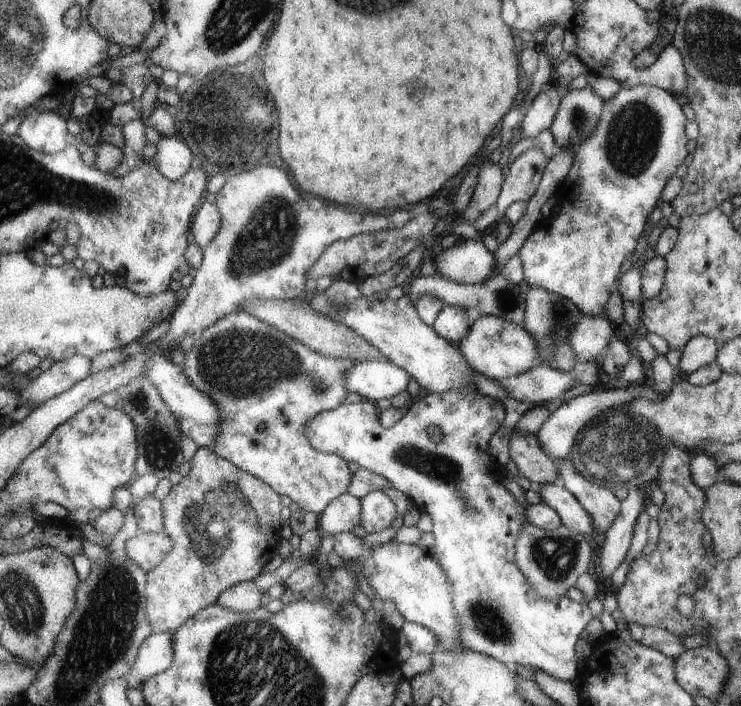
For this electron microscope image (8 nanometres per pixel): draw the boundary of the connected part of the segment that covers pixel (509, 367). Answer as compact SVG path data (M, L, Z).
M478 316L473 320L467 336L463 336L457 346L461 356L467 360L467 364L475 373L497 382L531 370L537 356L537 348L531 334L524 330L523 326L501 320L497 316Z

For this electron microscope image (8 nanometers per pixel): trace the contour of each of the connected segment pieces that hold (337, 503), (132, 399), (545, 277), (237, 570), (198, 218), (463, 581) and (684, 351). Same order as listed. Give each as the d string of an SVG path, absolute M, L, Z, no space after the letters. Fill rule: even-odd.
M343 493L331 500L318 515L317 529L322 535L350 532L359 523L359 499Z
M145 375L133 378L129 384L121 386L116 394L118 400L114 408L127 412L137 426L139 444L139 456L135 464L137 475L154 475L160 480L167 479L171 472L177 471L185 462L185 456L181 456L183 452L181 440L184 436L179 430L177 418L163 401L157 386L151 384Z
M636 85L632 88L620 88L620 90L608 100L603 100L603 106L601 106L601 112L599 112L599 118L597 118L595 128L593 128L583 140L575 143L571 168L569 168L569 172L565 174L565 182L571 182L571 186L573 186L573 198L561 206L561 212L557 213L557 216L553 218L553 222L551 222L547 228L543 228L543 230L537 228L537 230L533 230L533 232L525 238L523 246L521 246L516 253L517 256L519 256L519 260L521 260L523 284L525 287L529 285L537 286L537 288L543 288L543 290L547 290L548 292L559 294L559 296L571 300L571 303L575 304L582 314L593 314L593 316L605 314L604 307L613 289L613 282L615 282L615 278L617 278L617 274L619 274L620 266L623 264L626 256L633 252L637 240L642 236L649 215L655 208L655 205L661 202L660 194L665 183L674 175L676 168L688 160L688 152L685 148L687 144L684 132L685 121L686 118L683 112L681 112L679 102L677 102L669 92L665 92L659 88L653 88L653 86Z
M209 447L200 448L195 456L190 461L190 470L188 474L181 479L181 481L172 486L170 493L162 500L163 510L163 533L167 534L174 542L173 548L169 554L165 554L163 562L157 568L153 568L147 574L146 597L147 597L147 620L151 622L154 628L154 633L167 632L175 633L183 624L187 624L187 620L191 620L193 616L198 616L199 612L203 611L209 606L217 603L219 596L226 592L229 588L235 587L237 584L242 584L246 581L254 580L254 578L261 572L261 568L271 560L273 554L276 554L277 542L280 542L279 536L275 532L279 532L279 496L274 492L273 488L265 484L263 480L252 476L250 473L239 469L235 464L229 460L221 458L219 454L215 454Z
M203 202L192 220L190 232L195 243L205 249L222 228L222 215L216 203Z
M443 392L428 393L419 398L416 402L413 402L409 406L408 410L401 416L400 420L397 420L390 428L382 428L378 422L378 411L375 409L373 402L361 399L355 404L339 404L337 408L333 410L327 410L327 412L319 412L317 416L311 418L311 422L307 422L307 442L311 446L315 446L319 452L333 452L339 454L343 460L347 463L355 462L359 468L365 468L369 472L373 472L378 476L381 476L384 480L387 480L391 485L391 488L401 491L410 504L413 505L419 512L425 512L429 515L431 520L431 536L433 536L433 545L427 551L427 556L443 570L447 582L449 582L449 588L451 588L451 610L455 614L455 620L457 620L457 636L459 636L459 644L461 648L469 651L479 652L483 655L493 658L502 664L509 664L509 666L521 665L523 667L529 666L531 668L541 670L545 674L549 675L553 679L566 681L572 683L580 674L580 656L576 651L576 644L580 643L579 634L586 626L587 622L592 618L590 609L586 603L575 602L567 597L559 598L557 602L551 602L551 600L543 600L539 596L535 596L535 592L529 588L529 584L523 580L523 574L515 568L513 562L513 548L515 540L517 540L517 534L522 532L523 529L523 508L519 506L519 502L506 492L503 487L502 478L505 472L505 468L500 467L487 453L488 441L502 425L504 420L504 410L501 402L497 399L490 398L489 396L479 395L477 392ZM429 426L435 426L439 428L439 432L443 434L437 442L431 442L429 440L429 434L427 434L427 428Z
M697 334L693 336L687 344L681 349L681 358L679 358L679 370L683 374L689 375L691 372L714 362L717 355L717 342L715 338L711 336L703 336L703 334Z

